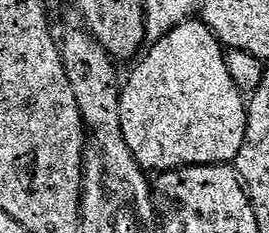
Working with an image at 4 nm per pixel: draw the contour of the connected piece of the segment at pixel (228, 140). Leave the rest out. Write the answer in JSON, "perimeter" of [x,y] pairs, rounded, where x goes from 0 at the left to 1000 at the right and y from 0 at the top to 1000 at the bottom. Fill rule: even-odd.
{"perimeter":[[[714,86],[706,94],[677,94],[669,112],[643,120],[643,137],[628,137],[628,155],[613,155],[591,180],[572,185],[558,210],[561,219],[535,240],[532,270],[476,335],[468,322],[465,348],[454,356],[442,391],[442,408],[450,412],[450,549],[457,554],[457,597],[472,622],[472,648],[502,674],[502,700],[535,738],[565,738],[561,730],[617,738],[662,730],[669,717],[688,712],[810,712],[818,704],[870,700],[874,674],[896,652],[903,605],[911,601],[922,442],[911,433],[907,403],[888,391],[881,361],[866,352],[866,326],[851,309],[836,202],[814,176],[814,159],[747,86]]]}

